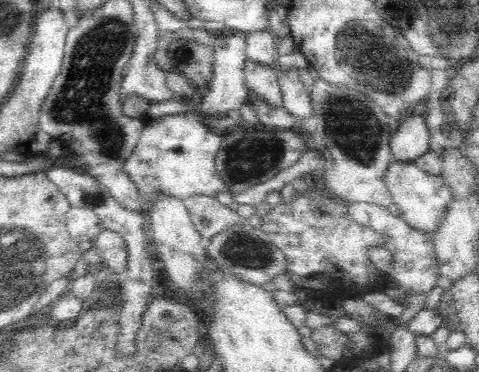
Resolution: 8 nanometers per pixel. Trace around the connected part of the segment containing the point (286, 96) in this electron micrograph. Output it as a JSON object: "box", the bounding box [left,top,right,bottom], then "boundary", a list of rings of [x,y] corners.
{"box":[279,70,313,119],"boundary":[[[284,70],[279,76],[279,87],[282,91],[283,106],[299,119],[307,119],[313,113],[311,96],[307,86],[300,81],[298,70]]]}

